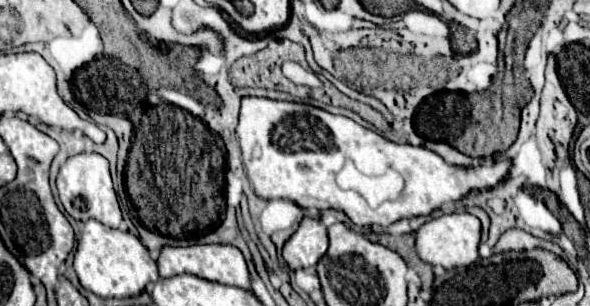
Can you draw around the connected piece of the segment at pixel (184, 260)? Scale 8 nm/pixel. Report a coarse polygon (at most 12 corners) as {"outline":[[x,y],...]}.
{"outline":[[165,246],[159,276],[193,274],[249,290],[239,248]]}

